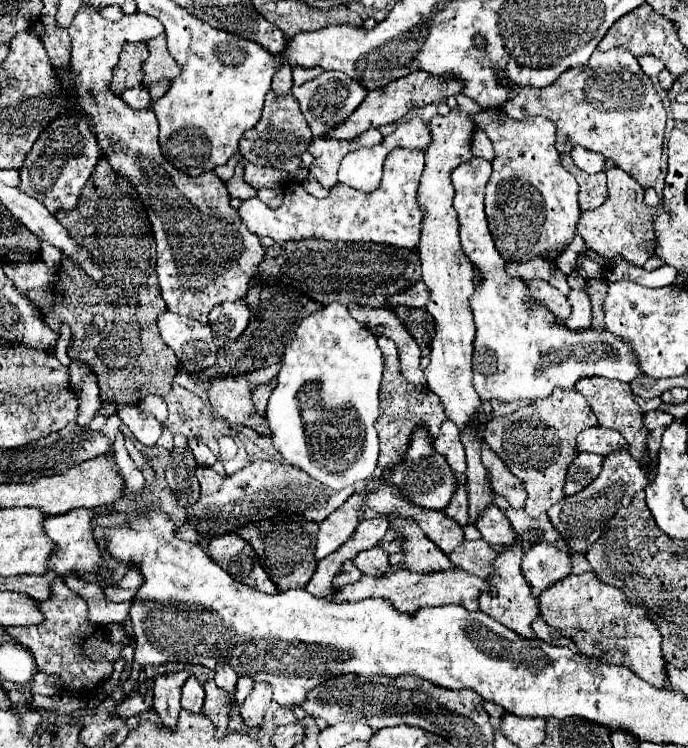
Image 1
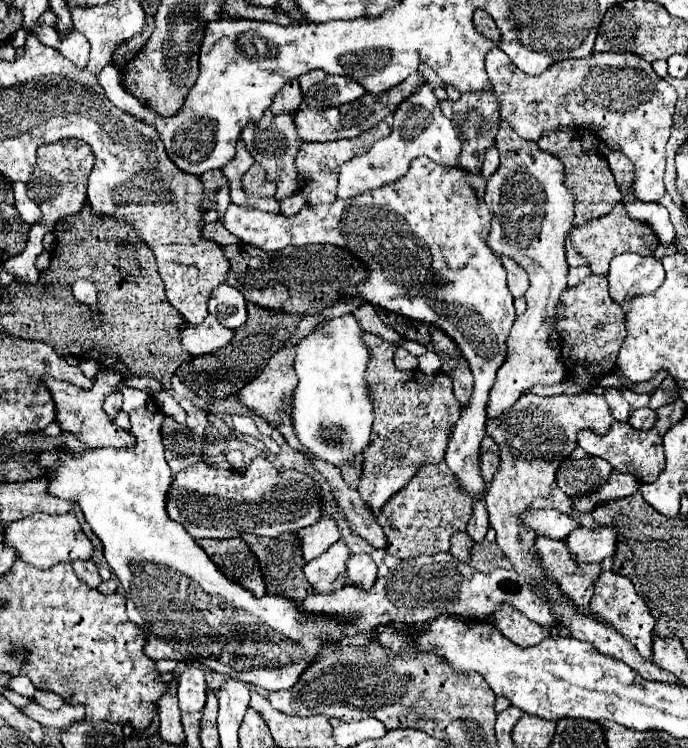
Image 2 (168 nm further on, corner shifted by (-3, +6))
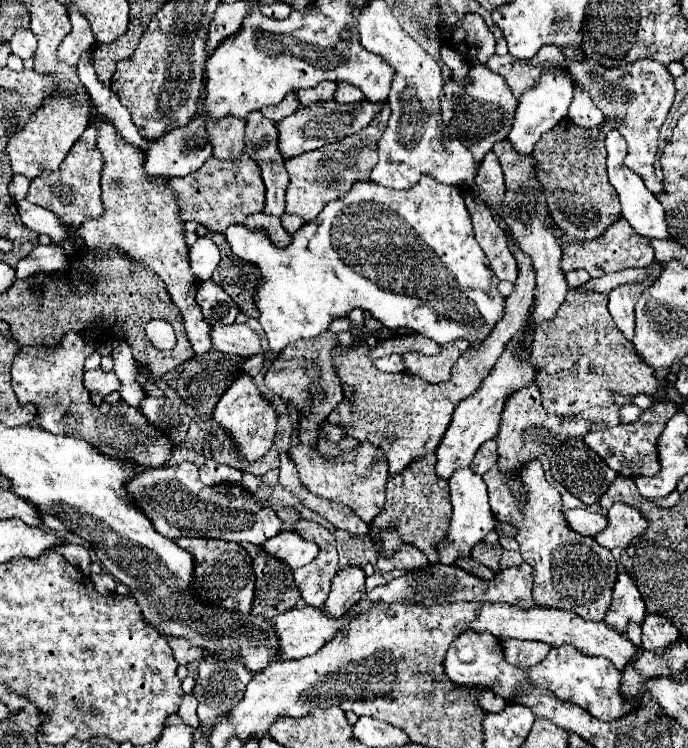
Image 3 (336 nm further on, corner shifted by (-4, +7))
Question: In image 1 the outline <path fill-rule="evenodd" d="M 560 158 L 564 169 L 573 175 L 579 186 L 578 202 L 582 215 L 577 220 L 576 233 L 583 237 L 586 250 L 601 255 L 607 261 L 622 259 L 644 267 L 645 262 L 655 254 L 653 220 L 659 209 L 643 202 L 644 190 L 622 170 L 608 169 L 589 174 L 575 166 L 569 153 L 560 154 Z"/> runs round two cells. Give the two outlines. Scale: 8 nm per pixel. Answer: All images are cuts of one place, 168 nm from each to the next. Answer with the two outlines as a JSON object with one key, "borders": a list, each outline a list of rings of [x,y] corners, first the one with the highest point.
{"borders":[[[[569,153],[560,154],[561,164],[564,169],[573,175],[579,186],[578,202],[581,212],[597,210],[602,203],[608,198],[608,186],[606,172],[598,172],[595,174],[586,173],[575,166],[575,162],[571,159]]],[[[606,170],[608,198],[597,210],[582,212],[577,220],[577,231],[585,242],[586,250],[601,255],[607,261],[622,259],[645,266],[651,256],[655,254],[656,237],[653,220],[658,215],[655,207],[643,202],[644,190],[631,176],[622,170]]]]}

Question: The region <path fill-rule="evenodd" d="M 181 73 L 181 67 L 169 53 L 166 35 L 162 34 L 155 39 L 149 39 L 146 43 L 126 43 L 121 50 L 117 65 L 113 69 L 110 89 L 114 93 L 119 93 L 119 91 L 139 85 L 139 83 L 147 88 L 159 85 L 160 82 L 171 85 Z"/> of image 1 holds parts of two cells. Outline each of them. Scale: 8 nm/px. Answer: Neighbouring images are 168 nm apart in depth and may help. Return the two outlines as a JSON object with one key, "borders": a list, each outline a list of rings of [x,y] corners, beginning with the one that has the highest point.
{"borders":[[[[166,35],[149,39],[146,46],[149,56],[146,56],[142,64],[141,84],[147,88],[159,85],[160,82],[171,85],[181,75],[182,69],[169,53]]],[[[126,43],[113,69],[110,84],[112,92],[119,93],[141,83],[142,64],[146,56],[149,56],[146,43]]]]}

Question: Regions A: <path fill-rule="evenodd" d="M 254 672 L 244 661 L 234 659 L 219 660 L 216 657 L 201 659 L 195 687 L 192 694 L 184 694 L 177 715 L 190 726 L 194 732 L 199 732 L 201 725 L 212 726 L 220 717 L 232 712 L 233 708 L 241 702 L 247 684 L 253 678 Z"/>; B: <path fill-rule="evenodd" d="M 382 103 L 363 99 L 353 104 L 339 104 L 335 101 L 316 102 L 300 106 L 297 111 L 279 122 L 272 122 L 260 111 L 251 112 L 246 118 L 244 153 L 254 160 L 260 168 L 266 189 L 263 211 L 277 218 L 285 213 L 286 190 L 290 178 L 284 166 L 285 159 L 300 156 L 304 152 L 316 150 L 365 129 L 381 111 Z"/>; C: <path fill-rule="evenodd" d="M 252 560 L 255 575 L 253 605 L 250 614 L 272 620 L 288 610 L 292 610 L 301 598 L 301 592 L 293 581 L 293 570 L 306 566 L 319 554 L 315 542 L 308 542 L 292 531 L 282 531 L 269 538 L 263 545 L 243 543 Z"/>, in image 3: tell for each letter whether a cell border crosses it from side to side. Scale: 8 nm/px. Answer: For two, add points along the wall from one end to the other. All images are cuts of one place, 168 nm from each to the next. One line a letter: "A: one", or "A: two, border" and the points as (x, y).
A: two, border (193, 693), (197, 702), (195, 711), (201, 724)
B: two, border (276, 123), (276, 145), (286, 158)
C: two, border (260, 545), (265, 552), (282, 561), (292, 570)

